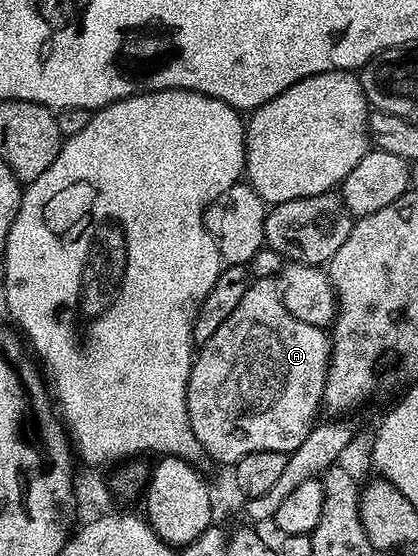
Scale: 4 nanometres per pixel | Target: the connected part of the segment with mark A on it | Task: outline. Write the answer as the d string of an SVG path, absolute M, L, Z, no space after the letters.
M257 277L253 280L252 286L242 295L238 307L226 315L226 323L210 335L199 346L195 354L190 379L188 380L188 414L190 415L190 427L194 427L194 435L198 435L198 443L202 446L205 454L228 467L235 466L237 461L242 460L246 455L254 455L254 451L278 451L282 454L290 454L305 442L310 435L313 425L317 424L316 412L321 412L324 399L324 388L326 387L326 375L328 374L328 361L332 357L332 343L329 334L319 325L302 323L302 319L294 319L290 311L286 311L284 301L280 298L280 286L273 278Z

